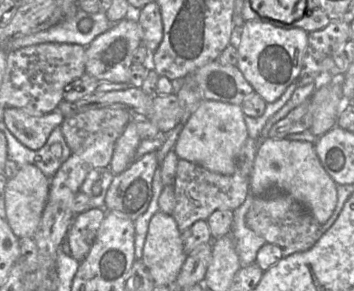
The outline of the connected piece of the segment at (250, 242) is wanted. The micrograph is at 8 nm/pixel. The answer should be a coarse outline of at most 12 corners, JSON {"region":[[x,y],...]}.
{"region":[[249,193],[234,210],[232,233],[241,268],[253,264],[267,243],[251,230],[246,214]]}

